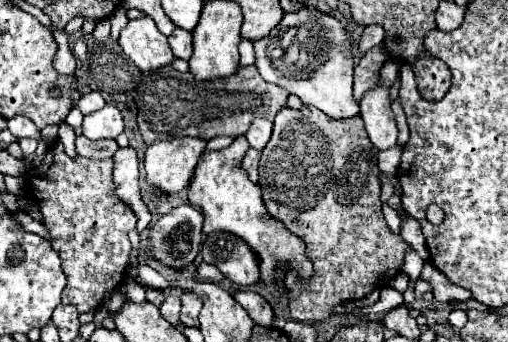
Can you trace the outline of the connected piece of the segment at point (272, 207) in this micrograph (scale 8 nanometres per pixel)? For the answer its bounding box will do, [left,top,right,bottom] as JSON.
[258,107,410,321]

